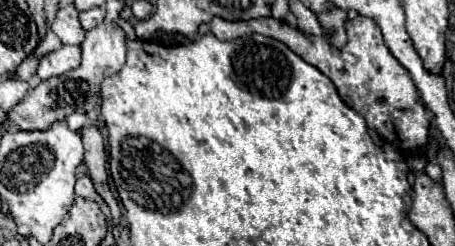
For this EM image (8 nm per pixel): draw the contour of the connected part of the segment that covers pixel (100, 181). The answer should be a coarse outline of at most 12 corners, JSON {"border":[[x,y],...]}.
{"border":[[95,126],[81,128],[85,166],[97,194],[107,202],[113,224],[121,210],[107,186],[103,136]]}

